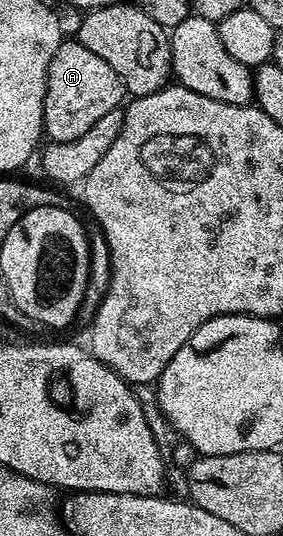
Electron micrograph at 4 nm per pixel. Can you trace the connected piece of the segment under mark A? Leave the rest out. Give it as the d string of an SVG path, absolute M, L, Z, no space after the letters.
M64 39L63 43L59 45L57 54L53 54L53 62L49 62L47 71L47 89L43 99L43 131L46 139L60 144L81 138L81 134L85 134L85 130L89 130L89 126L93 126L93 122L97 122L97 118L105 118L105 114L109 114L109 110L120 107L124 103L123 96L125 97L125 89L121 78L117 78L113 66L109 66L109 62L97 58L97 54L93 54L93 50L81 46L78 39Z

